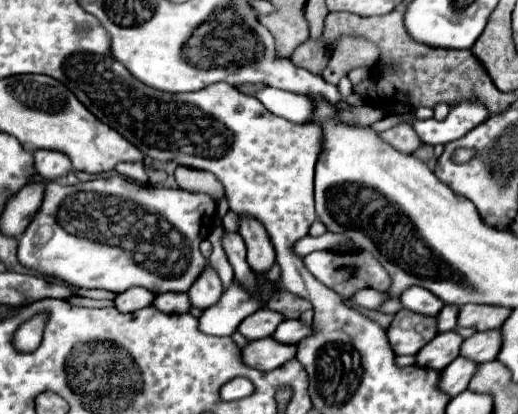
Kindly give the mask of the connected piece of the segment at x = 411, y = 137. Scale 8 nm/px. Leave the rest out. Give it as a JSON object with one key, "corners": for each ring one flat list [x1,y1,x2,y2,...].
{"corners":[[401,123,401,125,397,125,397,127,393,127,393,129,385,131,385,133,381,133,381,137,389,145,393,145,397,151,401,151,401,153,413,153,421,145,417,133,413,131,413,127,409,123]]}

